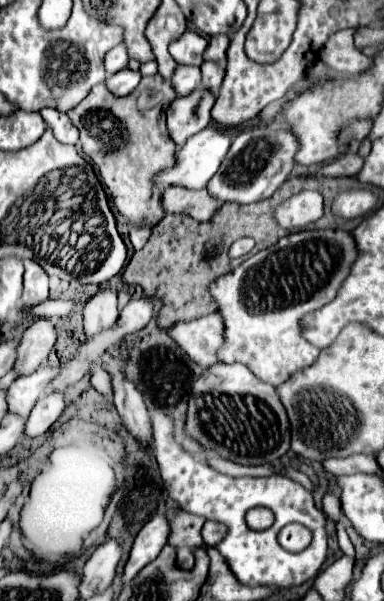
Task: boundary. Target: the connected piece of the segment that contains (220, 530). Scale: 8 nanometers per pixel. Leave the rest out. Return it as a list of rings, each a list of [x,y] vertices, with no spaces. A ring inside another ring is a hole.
[[[205,522],[201,530],[201,535],[204,543],[209,547],[213,547],[218,543],[220,538],[226,536],[226,526],[224,524],[218,524],[218,522]]]

